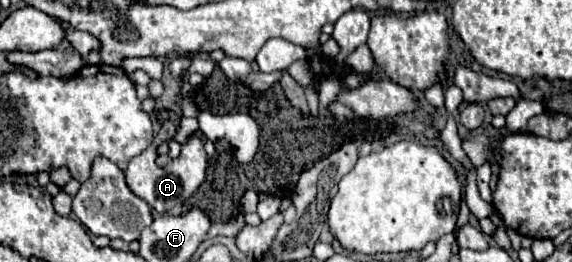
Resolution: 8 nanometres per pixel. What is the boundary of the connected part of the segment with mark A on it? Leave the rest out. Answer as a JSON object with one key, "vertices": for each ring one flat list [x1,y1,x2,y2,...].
{"vertices":[[172,121,162,123,162,129,160,129,158,135,154,137,152,145,150,145,146,151,142,151,140,155,136,155,136,157,130,161,128,169,124,171,128,187,130,187,138,197,142,197,142,199,144,199,154,211,158,211,158,213,168,213,168,211,178,209,178,207,202,185,202,181,204,181,204,177,206,177,208,155,206,155,206,151,204,151,202,139,200,139,198,135,190,135,188,141,182,145,180,155,178,155,174,161,170,161,166,167,162,167,162,165,156,163,156,159,158,159,158,157,156,157,156,147,158,147,160,143,172,139,174,133,176,133,176,125,174,125]]}

